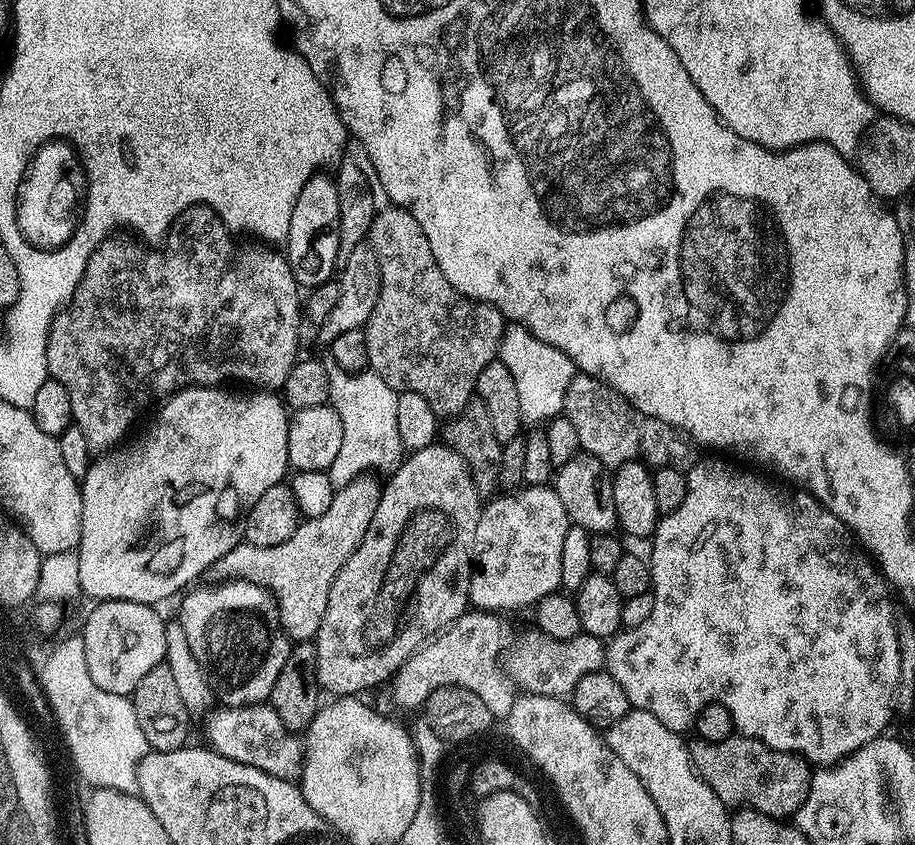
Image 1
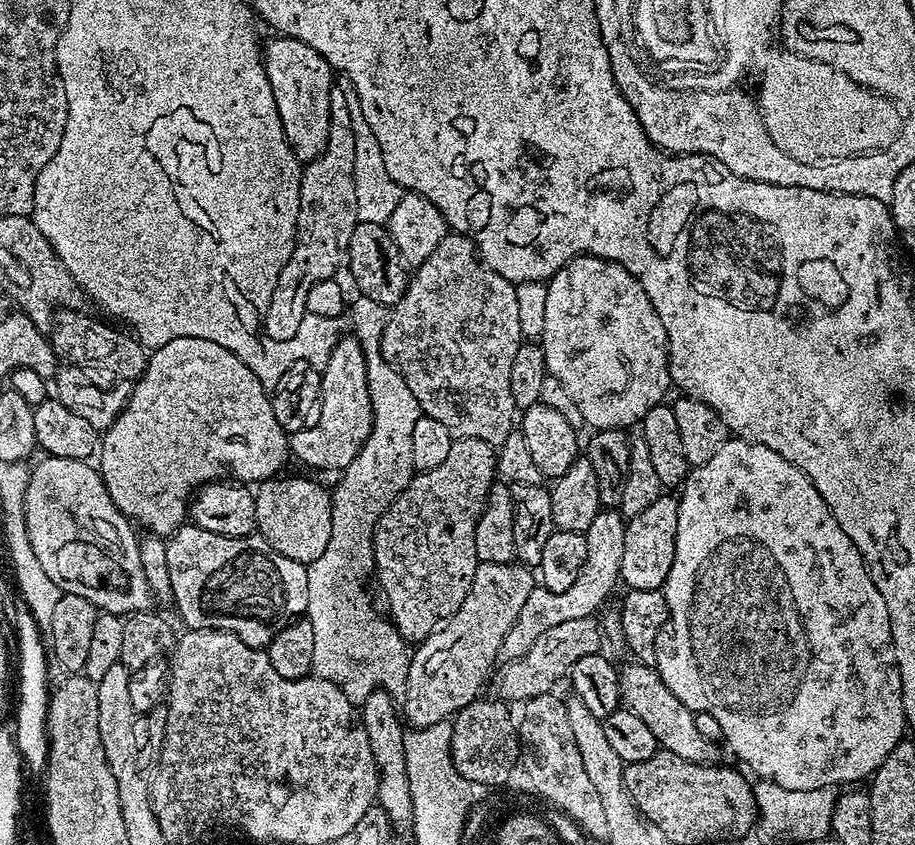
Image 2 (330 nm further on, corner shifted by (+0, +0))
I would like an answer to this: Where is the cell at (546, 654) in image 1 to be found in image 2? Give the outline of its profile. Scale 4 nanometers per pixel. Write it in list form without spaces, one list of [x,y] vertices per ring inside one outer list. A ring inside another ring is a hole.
[[[628,662],[625,668],[619,669],[619,673],[621,705],[646,722],[646,727],[654,734],[657,745],[663,751],[678,754],[678,758],[695,764],[715,764],[721,759],[721,745],[703,736],[698,726],[694,726],[696,713],[678,702],[677,696],[670,691],[670,686],[666,686],[666,682],[662,682],[653,665]]]

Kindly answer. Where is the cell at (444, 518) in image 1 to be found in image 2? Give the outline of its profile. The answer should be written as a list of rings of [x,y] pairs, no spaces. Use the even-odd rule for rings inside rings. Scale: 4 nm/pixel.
[[[462,438],[461,440],[453,439],[450,446],[450,454],[446,457],[446,462],[439,466],[434,466],[434,470],[425,472],[416,472],[412,481],[398,494],[395,502],[389,506],[382,514],[382,518],[376,524],[376,533],[372,539],[372,559],[374,561],[374,580],[380,583],[380,588],[384,591],[384,600],[388,603],[387,615],[390,617],[392,624],[398,630],[398,634],[409,642],[419,642],[425,640],[430,633],[436,631],[444,621],[448,620],[462,606],[466,594],[472,592],[472,583],[476,573],[476,547],[474,546],[474,530],[476,529],[476,519],[482,514],[484,503],[488,497],[488,492],[492,488],[494,481],[497,479],[496,474],[496,448],[493,445],[482,442],[482,438]]]

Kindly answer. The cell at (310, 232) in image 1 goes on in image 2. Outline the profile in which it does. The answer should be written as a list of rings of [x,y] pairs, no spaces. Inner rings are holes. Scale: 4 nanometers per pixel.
[[[277,35],[263,45],[264,69],[270,78],[270,90],[278,106],[278,118],[282,118],[282,130],[290,150],[301,162],[318,158],[326,150],[326,134],[330,134],[330,94],[334,87],[334,73],[318,54],[310,50],[306,42],[298,42],[289,36]]]

